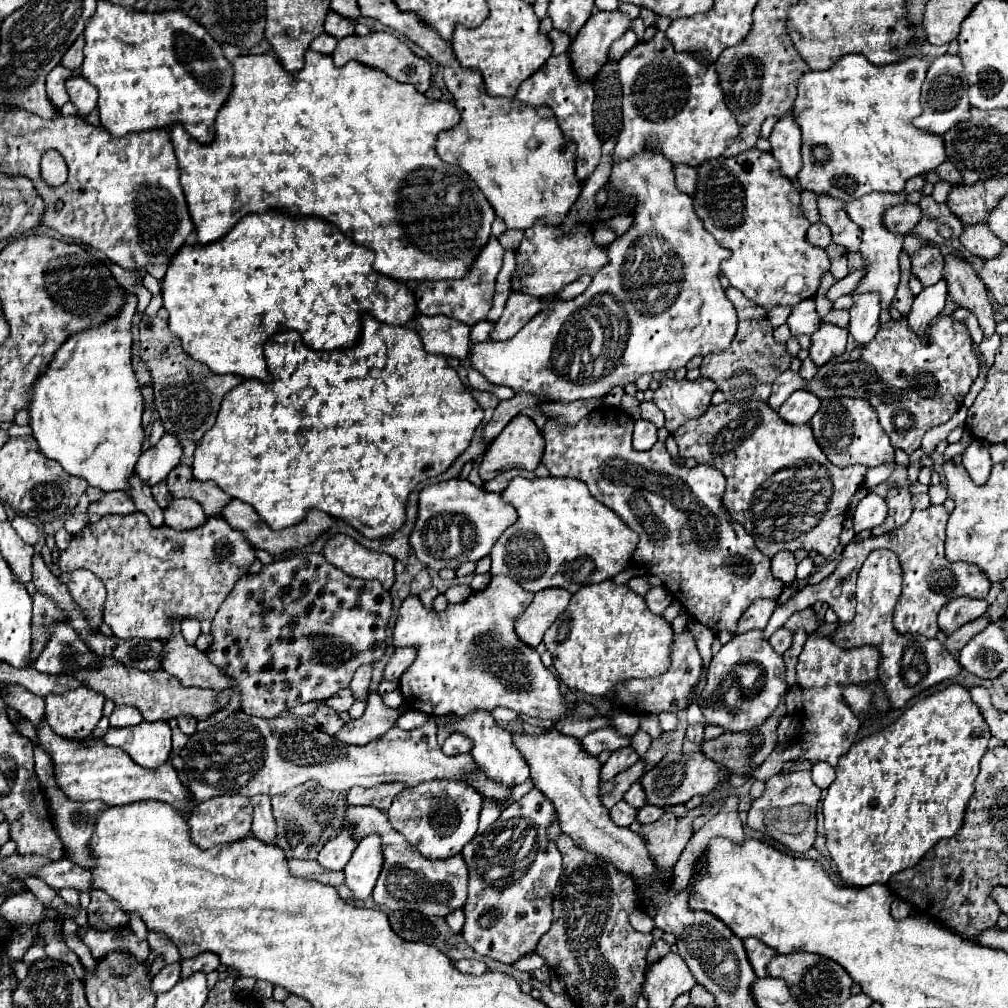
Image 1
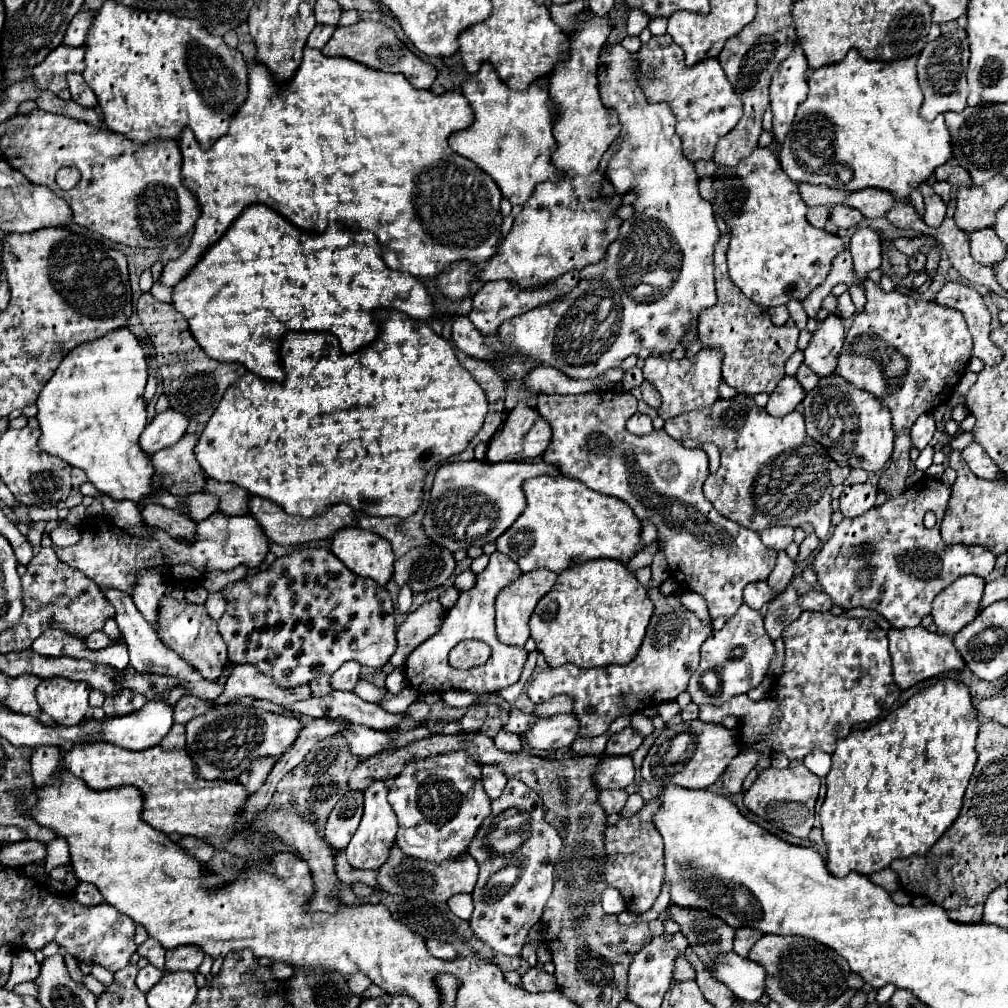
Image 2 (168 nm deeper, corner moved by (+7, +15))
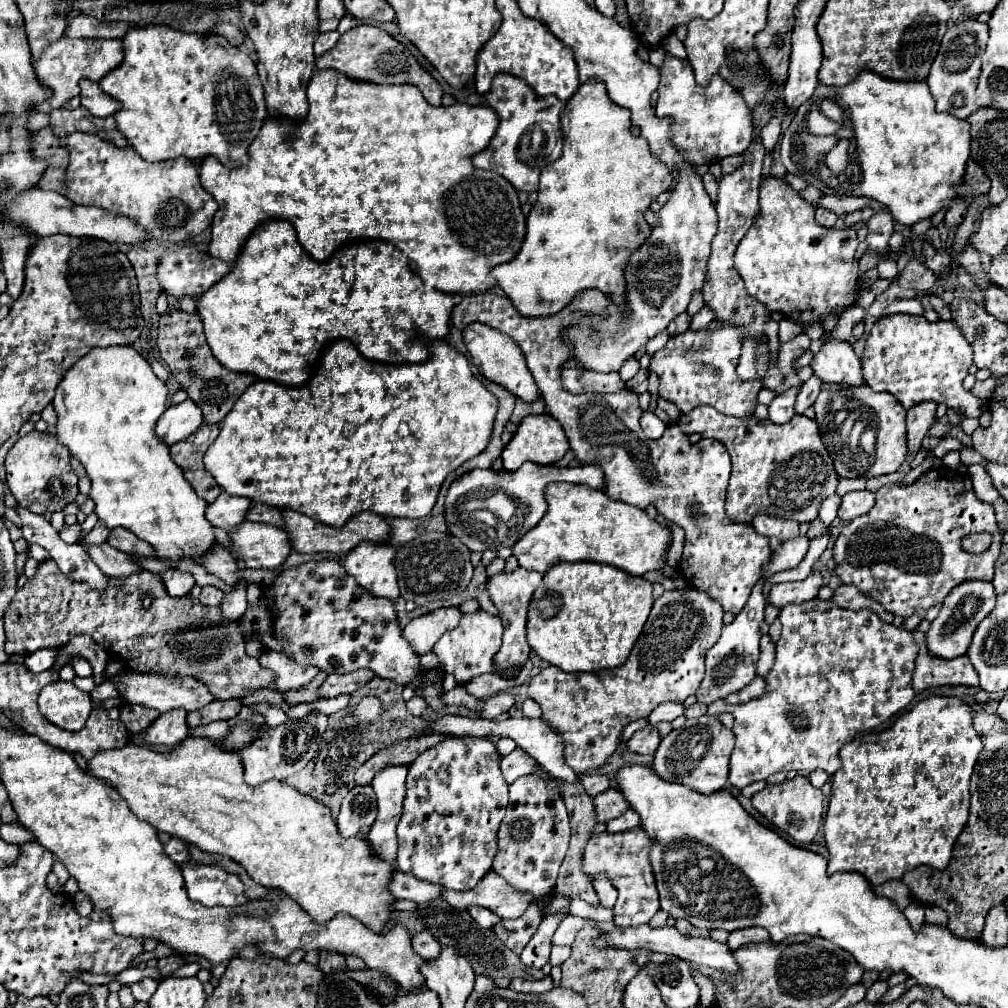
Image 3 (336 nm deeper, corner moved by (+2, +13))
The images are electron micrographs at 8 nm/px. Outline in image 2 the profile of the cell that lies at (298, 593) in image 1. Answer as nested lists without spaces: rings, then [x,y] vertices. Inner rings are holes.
[[[325,548],[295,550],[289,556],[277,558],[267,570],[225,586],[223,592],[229,602],[227,612],[219,620],[219,632],[229,646],[229,660],[257,666],[283,688],[307,684],[319,674],[333,674],[349,660],[381,668],[397,648],[393,602],[389,592],[375,580],[349,572],[349,568],[345,568],[345,564]]]

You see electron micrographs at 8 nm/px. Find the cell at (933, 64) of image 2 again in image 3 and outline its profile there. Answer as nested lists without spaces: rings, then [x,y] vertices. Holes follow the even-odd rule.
[[[964,20],[956,22],[942,38],[940,50],[932,62],[930,74],[926,78],[930,92],[936,100],[936,110],[938,112],[948,112],[956,118],[966,118],[972,112],[978,110],[976,106],[976,84],[980,76],[980,54],[986,48],[988,40],[988,26],[976,20]]]

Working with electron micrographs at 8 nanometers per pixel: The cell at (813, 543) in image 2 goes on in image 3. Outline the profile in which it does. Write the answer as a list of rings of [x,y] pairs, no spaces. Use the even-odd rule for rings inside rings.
[[[764,576],[760,578],[760,582],[756,582],[744,610],[740,614],[736,614],[734,622],[726,624],[722,628],[722,634],[718,638],[718,642],[708,650],[706,654],[706,676],[696,692],[696,698],[700,704],[712,704],[720,698],[726,698],[732,692],[740,692],[744,686],[748,686],[754,678],[756,678],[756,662],[758,662],[758,646],[760,646],[760,624],[764,622],[764,608],[766,608],[766,600],[764,600],[764,584],[770,578]]]

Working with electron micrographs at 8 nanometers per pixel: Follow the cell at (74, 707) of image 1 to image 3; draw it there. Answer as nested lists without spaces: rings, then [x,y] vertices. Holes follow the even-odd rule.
[[[52,682],[42,688],[38,696],[40,712],[56,726],[64,730],[82,730],[94,702],[88,692],[78,690],[74,682]]]

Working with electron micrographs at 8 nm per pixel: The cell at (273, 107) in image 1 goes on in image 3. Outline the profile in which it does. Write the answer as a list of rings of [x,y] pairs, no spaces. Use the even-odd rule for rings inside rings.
[[[314,70],[310,84],[308,84],[308,90],[306,90],[306,96],[308,96],[310,108],[308,108],[308,114],[304,118],[300,118],[298,122],[294,122],[290,118],[278,118],[278,116],[268,116],[264,120],[262,130],[254,138],[254,142],[250,144],[248,164],[238,166],[238,168],[228,168],[224,164],[220,164],[214,156],[208,156],[198,164],[200,182],[202,182],[204,190],[210,192],[214,196],[214,200],[218,202],[218,210],[212,220],[212,240],[208,244],[208,254],[214,258],[220,258],[224,262],[234,262],[234,258],[238,256],[238,250],[242,248],[242,244],[246,242],[250,232],[260,222],[264,222],[266,218],[282,218],[282,220],[288,220],[296,228],[302,248],[320,262],[326,260],[330,256],[330,252],[338,250],[338,246],[342,246],[342,242],[352,242],[354,238],[378,238],[378,240],[392,242],[400,250],[406,250],[412,272],[418,274],[422,278],[422,282],[430,288],[436,288],[440,292],[480,292],[480,290],[488,290],[488,288],[496,286],[494,278],[490,278],[490,270],[494,266],[510,262],[514,258],[514,252],[518,252],[518,246],[522,244],[522,238],[526,232],[526,218],[520,210],[520,202],[518,202],[518,194],[516,194],[514,186],[510,186],[510,182],[506,178],[502,178],[500,174],[474,168],[472,160],[470,160],[472,154],[476,154],[488,146],[490,138],[494,136],[494,130],[498,128],[498,118],[496,118],[494,110],[490,110],[488,106],[470,106],[466,102],[454,102],[452,106],[432,106],[430,102],[426,102],[426,98],[422,98],[422,92],[416,86],[410,86],[410,84],[378,86],[372,82],[346,78],[346,74],[342,74],[338,70]]]

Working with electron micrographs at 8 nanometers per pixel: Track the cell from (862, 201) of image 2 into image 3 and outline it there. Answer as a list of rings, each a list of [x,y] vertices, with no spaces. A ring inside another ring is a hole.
[[[822,196],[820,198],[820,206],[836,214],[848,214],[854,210],[862,210],[870,206],[870,202],[872,202],[870,198],[862,198],[862,196]]]

